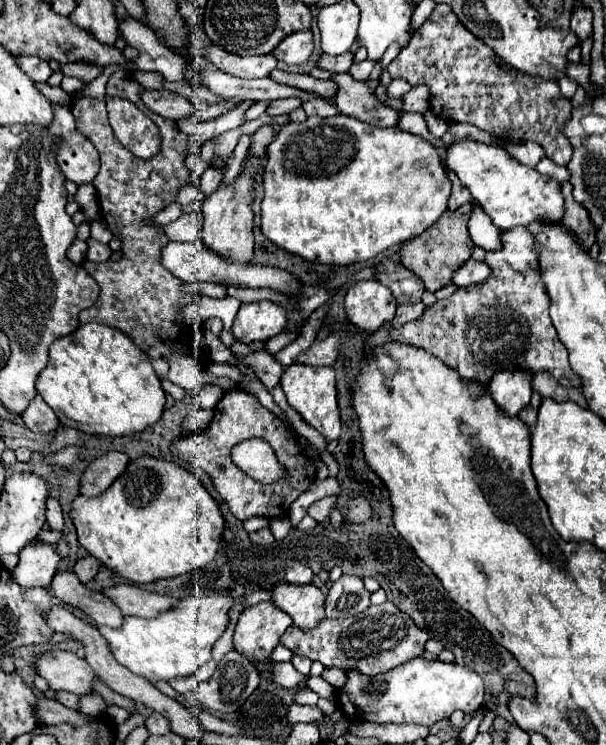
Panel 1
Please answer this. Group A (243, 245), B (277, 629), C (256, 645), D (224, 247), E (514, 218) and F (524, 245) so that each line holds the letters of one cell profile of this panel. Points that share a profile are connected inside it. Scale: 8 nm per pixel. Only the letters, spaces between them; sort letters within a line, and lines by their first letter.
A D
B C
E
F

